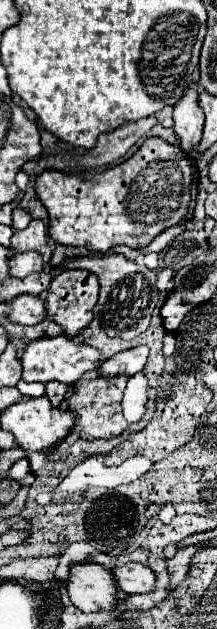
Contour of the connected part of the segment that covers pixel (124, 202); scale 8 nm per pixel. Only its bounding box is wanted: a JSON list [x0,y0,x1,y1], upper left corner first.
[34,138,194,252]

